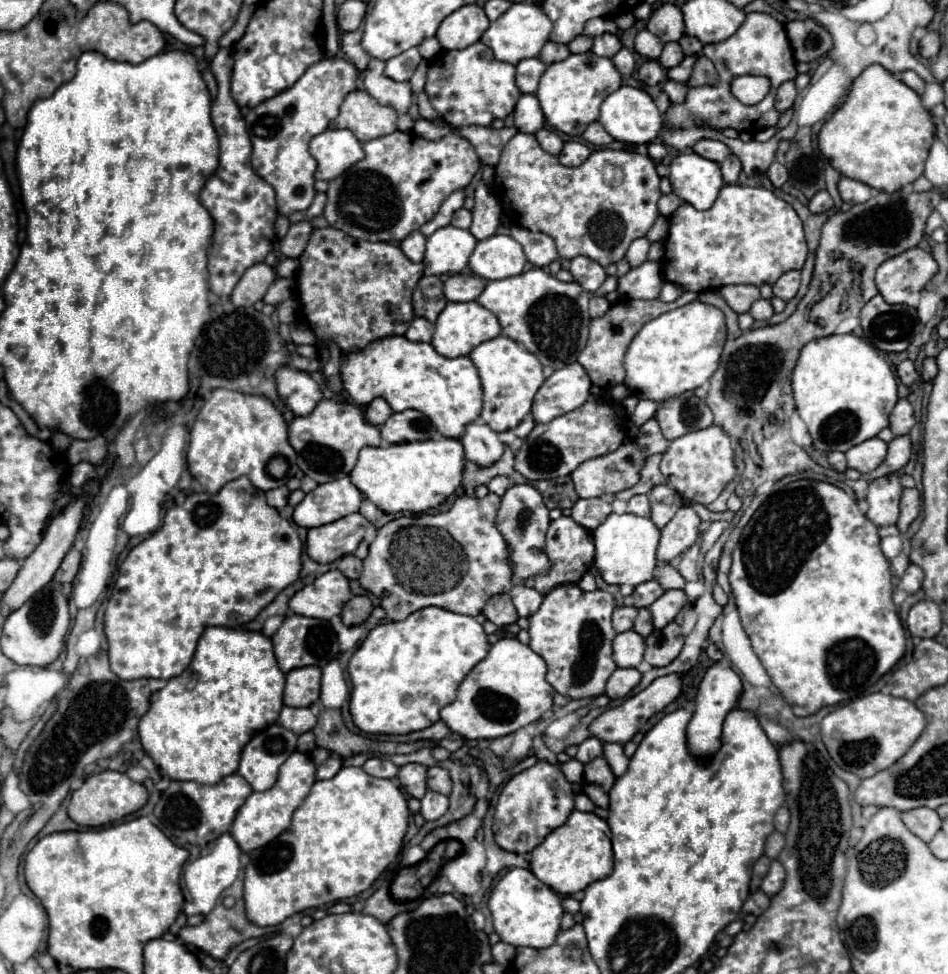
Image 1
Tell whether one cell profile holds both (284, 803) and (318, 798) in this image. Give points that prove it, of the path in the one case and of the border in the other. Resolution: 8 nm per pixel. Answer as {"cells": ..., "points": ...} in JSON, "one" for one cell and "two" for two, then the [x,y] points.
{"cells":"two","points":[[248,856],[249,853],[267,846],[290,827],[294,812],[308,797],[317,779]]}

